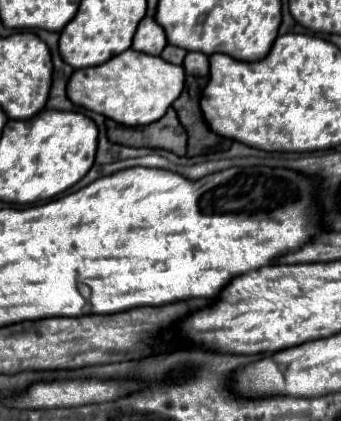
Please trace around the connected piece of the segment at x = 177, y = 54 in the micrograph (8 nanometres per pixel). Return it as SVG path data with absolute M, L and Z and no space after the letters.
M168 44L168 46L162 50L162 54L160 54L160 58L164 58L166 62L172 62L172 64L182 64L184 56L186 56L186 50L184 50L184 48L170 46L170 44Z

